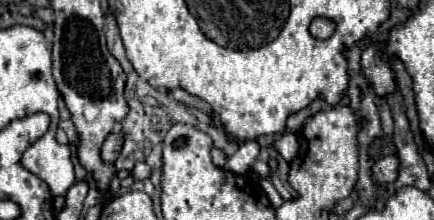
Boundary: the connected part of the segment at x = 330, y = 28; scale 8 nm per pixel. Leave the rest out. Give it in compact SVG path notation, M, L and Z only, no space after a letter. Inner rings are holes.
M316 18L312 24L310 24L310 32L312 36L316 38L328 38L332 32L334 32L334 24L326 18Z

